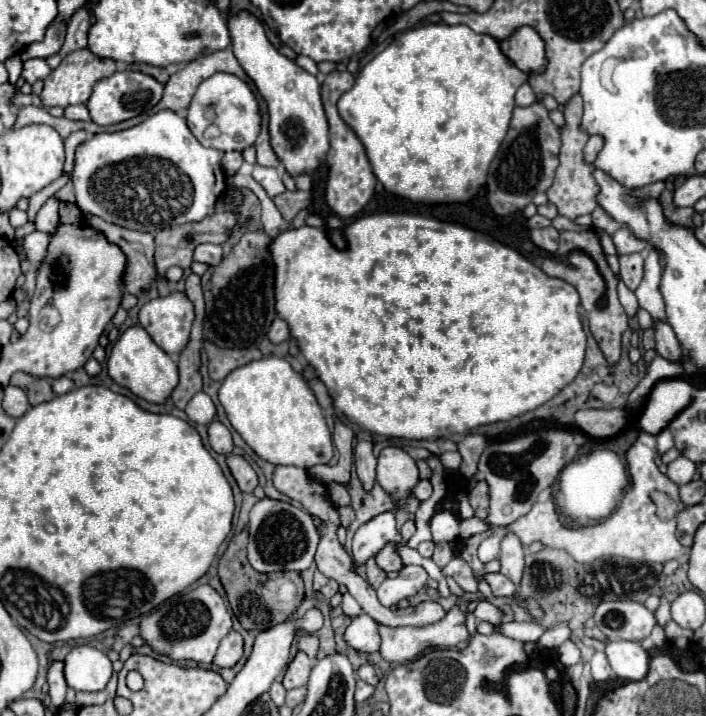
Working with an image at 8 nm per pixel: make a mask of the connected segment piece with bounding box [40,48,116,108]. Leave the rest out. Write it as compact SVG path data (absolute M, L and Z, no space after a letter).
M76 50L72 54L68 54L62 64L50 72L48 78L44 78L44 90L40 94L44 108L52 108L52 106L70 106L70 104L86 104L92 88L96 82L112 76L116 72L116 62L110 58L98 58L94 56L90 50Z

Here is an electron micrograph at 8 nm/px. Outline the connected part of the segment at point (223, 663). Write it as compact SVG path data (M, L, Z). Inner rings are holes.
M230 630L218 646L214 664L220 668L232 668L242 656L244 656L244 638L240 636L240 632Z

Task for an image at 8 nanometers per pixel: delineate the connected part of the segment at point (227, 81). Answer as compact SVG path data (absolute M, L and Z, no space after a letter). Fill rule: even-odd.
M218 72L216 76L210 76L208 80L204 80L200 84L200 88L196 90L196 94L190 102L186 120L188 120L192 134L198 138L198 142L202 146L216 148L222 152L228 152L228 150L242 152L244 148L254 144L254 140L260 132L260 114L258 114L256 96L252 94L250 86L244 80L240 80L238 76L232 76L232 74L224 74L224 72ZM206 124L218 126L220 136L218 138L204 138Z

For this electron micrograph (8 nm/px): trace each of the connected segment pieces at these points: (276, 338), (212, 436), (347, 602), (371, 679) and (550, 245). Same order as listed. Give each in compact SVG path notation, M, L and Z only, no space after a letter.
M276 318L276 320L272 322L270 332L268 332L268 340L270 340L272 344L282 344L282 342L286 342L288 338L290 338L290 332L288 332L286 322L282 322L280 318Z
M212 422L208 426L208 442L210 442L210 448L218 454L230 454L234 448L230 430L220 422Z
M344 594L344 598L342 598L342 612L346 614L346 616L358 616L360 612L362 612L362 608L360 608L360 604L350 596L350 594Z
M364 664L364 666L358 670L358 678L362 678L364 682L368 682L368 684L372 684L372 686L378 684L378 672L376 672L376 668L374 668L372 664Z
M554 226L548 228L538 228L538 230L530 230L530 238L536 246L540 246L542 250L554 254L558 250L558 230Z

